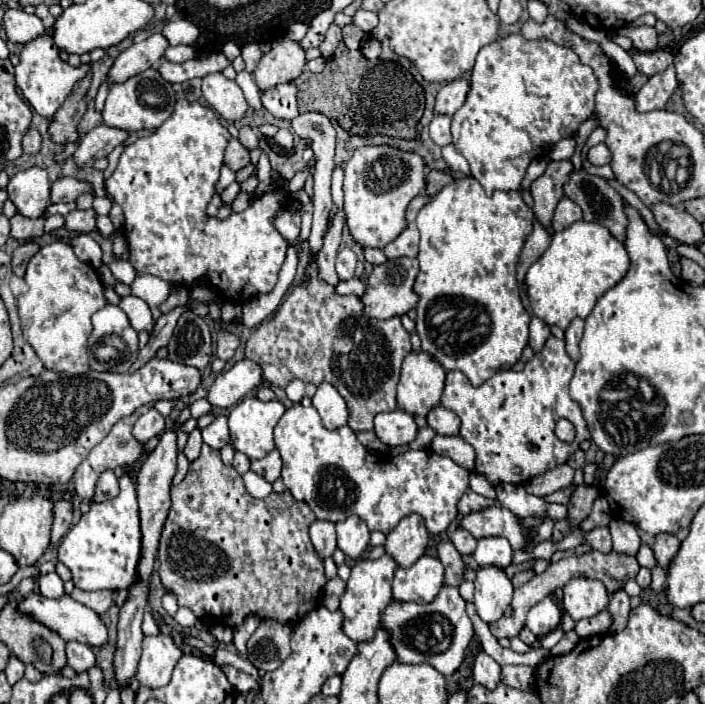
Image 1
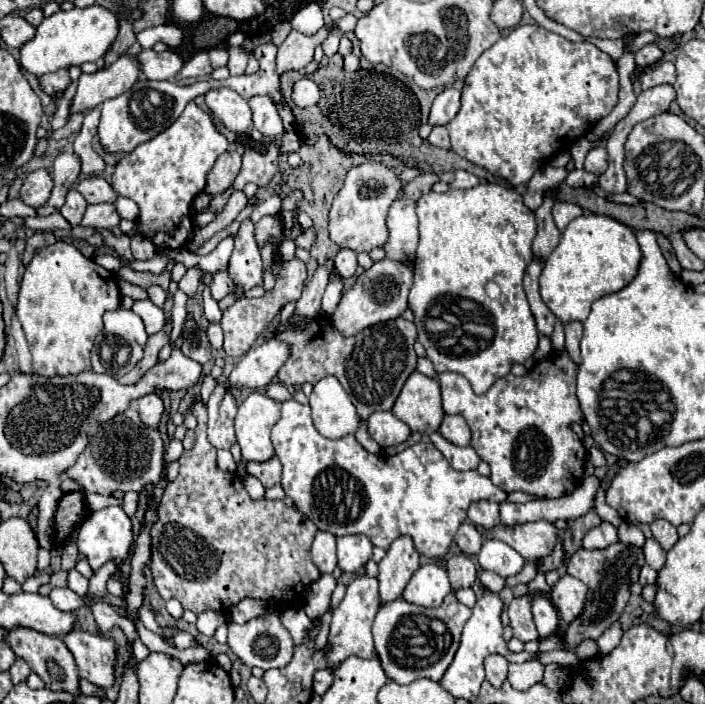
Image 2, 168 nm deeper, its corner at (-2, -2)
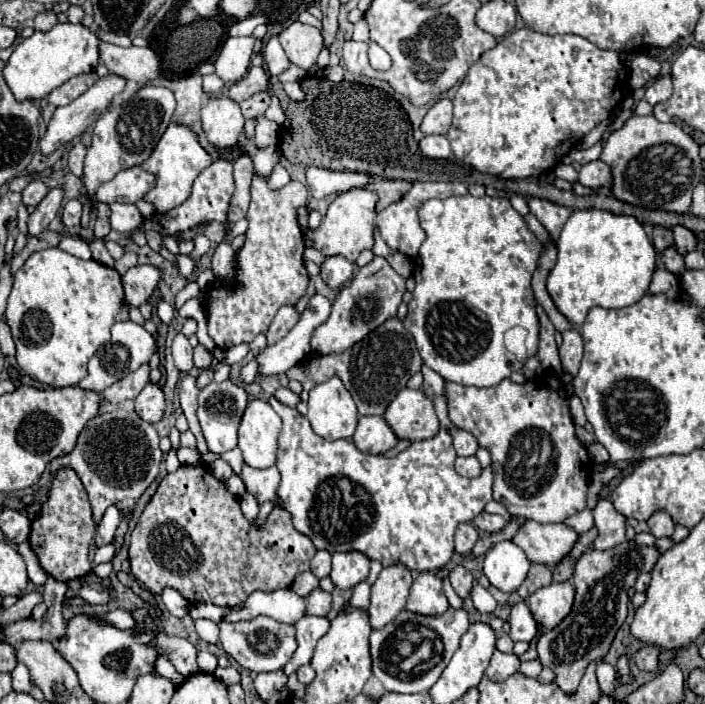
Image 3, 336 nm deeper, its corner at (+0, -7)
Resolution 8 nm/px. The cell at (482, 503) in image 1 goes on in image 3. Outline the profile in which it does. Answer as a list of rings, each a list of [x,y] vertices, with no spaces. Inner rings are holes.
[[[482,511],[480,515],[474,517],[472,525],[476,529],[480,529],[482,533],[494,533],[494,531],[500,531],[504,525],[506,525],[506,519],[500,517],[500,515],[490,515],[486,511]]]

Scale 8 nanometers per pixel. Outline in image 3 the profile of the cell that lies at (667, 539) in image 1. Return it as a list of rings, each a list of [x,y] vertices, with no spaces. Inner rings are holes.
[[[664,511],[654,513],[654,515],[648,519],[648,527],[650,527],[650,533],[652,533],[656,539],[672,537],[672,533],[674,533],[674,523],[672,523],[670,515],[664,513]]]

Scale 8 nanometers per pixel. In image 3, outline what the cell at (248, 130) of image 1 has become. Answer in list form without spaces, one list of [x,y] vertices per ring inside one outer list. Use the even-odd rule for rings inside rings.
[[[254,175],[250,195],[246,243],[236,255],[236,283],[244,287],[220,287],[208,291],[208,335],[220,349],[252,343],[256,335],[268,331],[276,311],[282,305],[296,305],[308,287],[308,271],[304,269],[302,259],[304,239],[294,211],[306,203],[308,189],[300,181],[290,181],[288,193],[272,193],[268,179]]]

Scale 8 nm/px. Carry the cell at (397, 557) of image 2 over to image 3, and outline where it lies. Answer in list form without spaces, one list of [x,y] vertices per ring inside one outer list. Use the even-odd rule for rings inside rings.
[[[400,563],[380,571],[376,583],[372,585],[372,597],[368,607],[372,629],[388,625],[388,621],[392,621],[404,609],[412,581],[412,571]]]

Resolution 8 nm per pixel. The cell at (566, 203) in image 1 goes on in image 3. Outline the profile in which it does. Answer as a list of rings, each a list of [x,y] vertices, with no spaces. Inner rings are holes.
[[[528,199],[528,205],[530,205],[530,211],[536,215],[536,219],[548,229],[550,237],[556,241],[560,237],[560,229],[564,227],[564,221],[568,221],[572,211],[568,207],[562,207],[544,199]]]

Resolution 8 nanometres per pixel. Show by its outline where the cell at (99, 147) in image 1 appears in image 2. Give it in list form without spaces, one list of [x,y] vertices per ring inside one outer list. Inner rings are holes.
[[[60,154],[54,160],[54,170],[52,170],[54,188],[48,198],[48,206],[56,208],[56,210],[60,210],[64,206],[66,192],[76,182],[78,174],[80,174],[80,160],[76,154]]]

